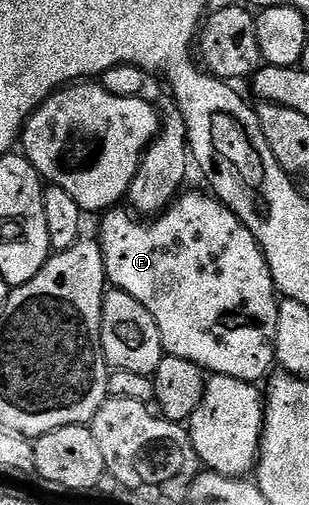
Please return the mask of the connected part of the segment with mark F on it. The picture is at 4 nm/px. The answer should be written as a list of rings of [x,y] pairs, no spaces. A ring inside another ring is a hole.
[[[207,191],[187,192],[177,195],[167,210],[147,222],[128,210],[103,213],[98,243],[107,283],[115,291],[138,298],[138,302],[150,310],[150,318],[154,318],[158,326],[167,355],[186,358],[186,362],[194,362],[208,374],[263,381],[276,364],[280,313],[280,300],[270,266],[257,246],[254,234],[250,234],[243,222],[215,195]]]

